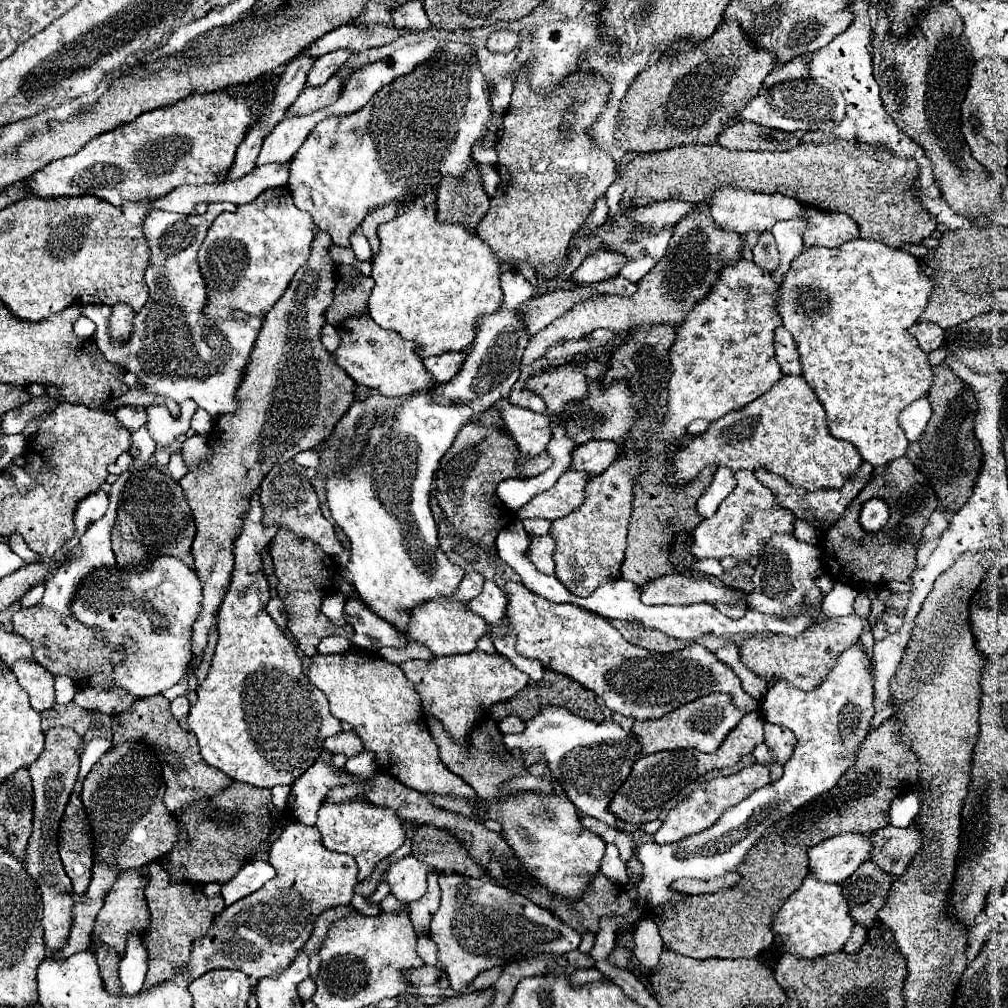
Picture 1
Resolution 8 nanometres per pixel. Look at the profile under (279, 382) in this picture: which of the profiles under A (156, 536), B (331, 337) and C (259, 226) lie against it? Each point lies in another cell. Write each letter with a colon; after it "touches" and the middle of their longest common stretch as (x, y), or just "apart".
A: touches (193, 521)
B: touches (321, 340)
C: touches (294, 275)

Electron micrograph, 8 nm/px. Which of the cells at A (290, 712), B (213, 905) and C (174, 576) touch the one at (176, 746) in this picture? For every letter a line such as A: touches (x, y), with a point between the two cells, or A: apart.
A: touches (204, 759)
B: apart
C: touches (149, 696)

